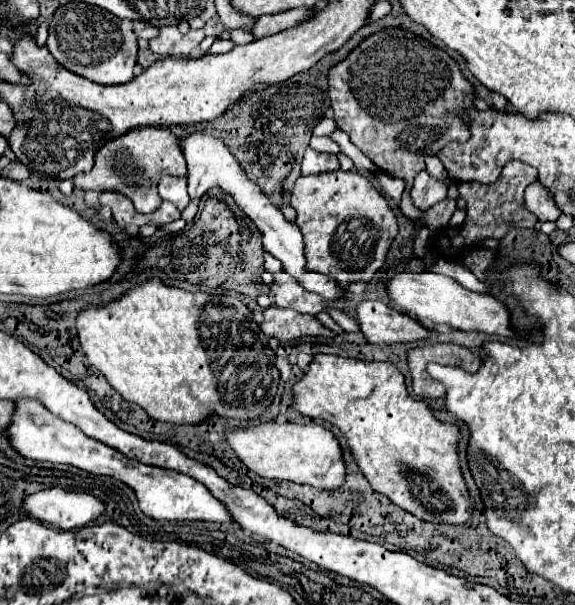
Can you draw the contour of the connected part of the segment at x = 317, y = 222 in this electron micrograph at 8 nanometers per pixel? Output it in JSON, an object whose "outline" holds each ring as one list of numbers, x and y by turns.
{"outline":[[333,171,321,175,299,177,291,191,291,205,297,211,297,225,303,233,305,255,309,261,309,269,333,275,343,287,351,281,369,281,375,271,381,269,385,255,391,247,393,237,397,235,397,219,387,205,385,197,357,171]]}

